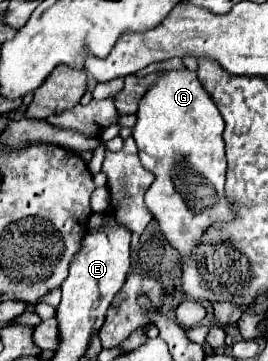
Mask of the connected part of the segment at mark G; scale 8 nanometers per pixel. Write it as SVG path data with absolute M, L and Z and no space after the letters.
M186 67L158 77L140 99L132 137L138 145L142 167L156 177L146 191L146 207L154 213L154 219L180 253L180 259L192 253L210 225L234 219L224 195L226 155L222 131L224 119L218 107L212 103L196 71Z

